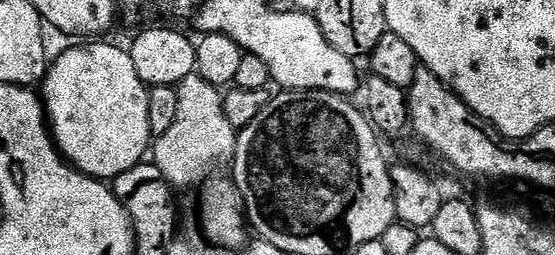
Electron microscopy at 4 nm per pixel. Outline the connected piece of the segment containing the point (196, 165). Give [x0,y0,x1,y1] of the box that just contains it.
[153,73,237,187]

